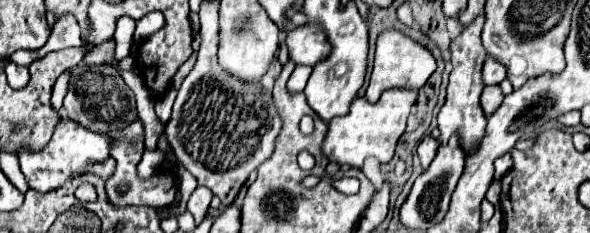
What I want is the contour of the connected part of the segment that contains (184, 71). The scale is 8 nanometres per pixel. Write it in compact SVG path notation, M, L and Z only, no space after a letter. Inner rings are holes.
M192 56L178 72L176 72L176 78L174 78L174 90L178 90L180 88L180 84L182 84L182 80L192 72L192 68L194 68L194 62L196 62L196 56Z

